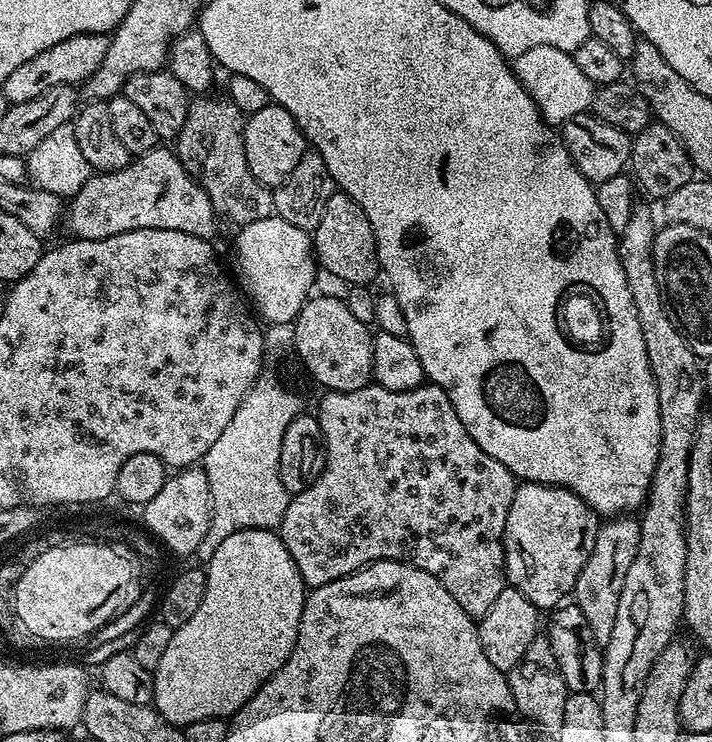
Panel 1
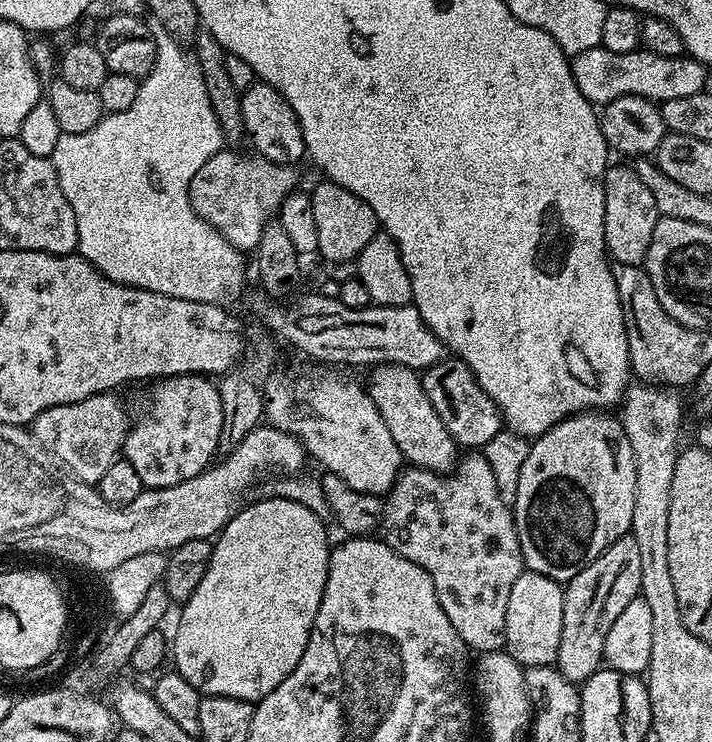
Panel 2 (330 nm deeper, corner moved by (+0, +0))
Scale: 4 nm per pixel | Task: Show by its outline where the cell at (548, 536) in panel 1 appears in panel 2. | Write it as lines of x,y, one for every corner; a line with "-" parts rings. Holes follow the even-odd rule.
589,410
578,412
575,416
568,416
562,422
558,422
548,432
535,437
531,441
531,448
526,462
522,465
522,472
518,477
516,501
514,503
514,515
516,517
516,533
522,550
525,569
529,572
546,574
546,578
554,578
561,582
573,580
576,575
594,558
604,553
614,541
629,535
632,531
632,519
634,518
634,482
636,471
634,470
634,450
630,450
630,438
626,438
626,430
615,415
604,410

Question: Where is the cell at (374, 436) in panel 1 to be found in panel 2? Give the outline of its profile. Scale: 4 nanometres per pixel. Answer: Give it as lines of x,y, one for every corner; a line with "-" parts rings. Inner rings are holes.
472,450
467,454
461,455
451,474
431,472
425,468
405,467
396,480
396,485
388,491
384,500
382,539
395,552
402,554
402,558
406,558
410,562
422,566
422,570
426,570
426,574
430,574
430,578
434,582
434,590
438,594
438,602
442,606
442,610
446,610
446,618
450,618
450,626
454,626
454,630
458,630
458,638
462,638
462,642
469,650
476,654
483,654
485,652
498,652
504,648
506,602
510,598
510,589
514,587
514,582
518,579
518,574
525,571
525,566
520,543
518,542
518,534
516,533
516,517
510,504
504,501
502,494
499,493
490,463
487,462
487,458
483,454
479,451

